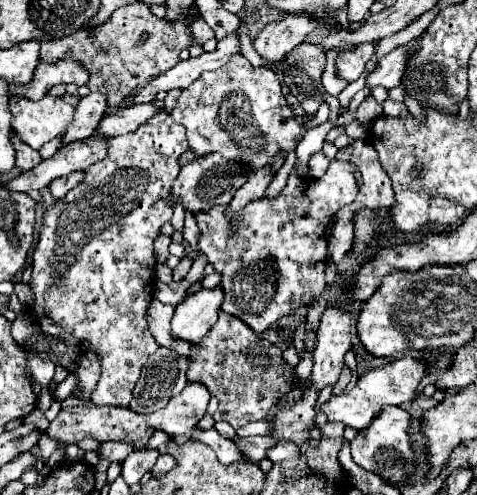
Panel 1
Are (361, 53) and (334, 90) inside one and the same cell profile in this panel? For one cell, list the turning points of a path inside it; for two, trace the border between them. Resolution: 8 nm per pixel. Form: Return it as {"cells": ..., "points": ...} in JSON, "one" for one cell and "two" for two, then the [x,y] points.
{"cells":"two","points":[[349,83],[346,80],[341,79],[338,75],[338,72],[335,71],[335,58],[340,51],[345,51],[354,48],[354,45]]}

